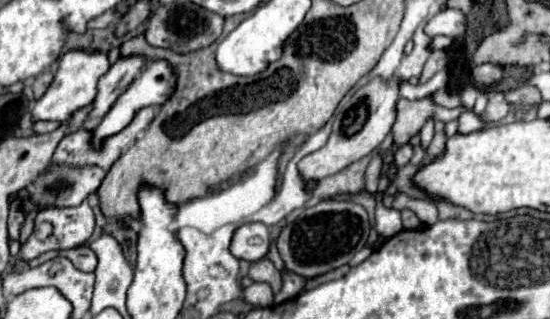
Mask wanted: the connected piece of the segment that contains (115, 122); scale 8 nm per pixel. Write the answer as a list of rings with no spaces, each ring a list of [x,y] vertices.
[[[152,60],[146,64],[144,72],[118,96],[118,100],[114,102],[114,106],[110,108],[110,112],[100,120],[100,124],[92,130],[92,146],[94,150],[100,150],[104,140],[122,132],[136,116],[136,112],[140,112],[142,108],[146,106],[162,106],[164,100],[168,100],[168,96],[172,96],[176,88],[176,74],[174,74],[174,68],[170,66],[168,60]]]

